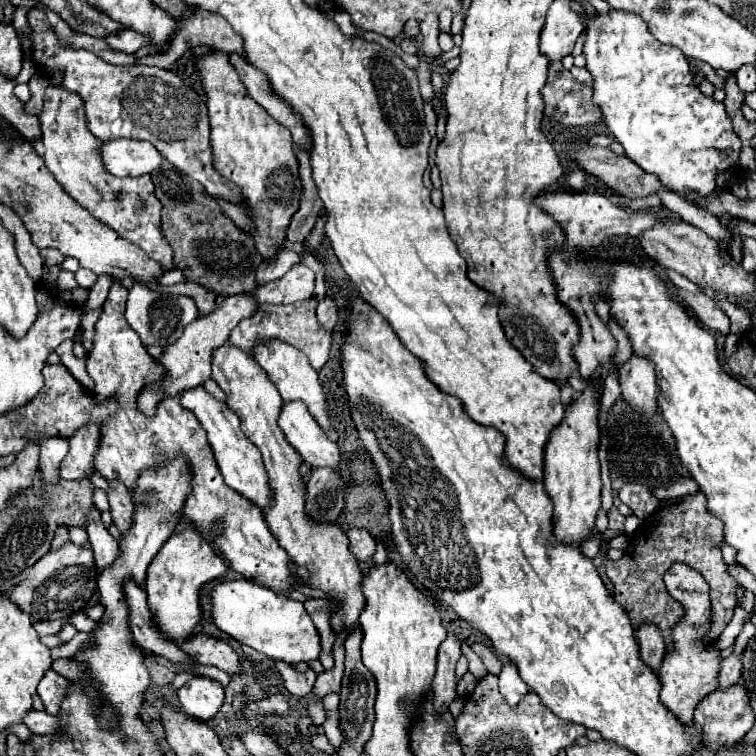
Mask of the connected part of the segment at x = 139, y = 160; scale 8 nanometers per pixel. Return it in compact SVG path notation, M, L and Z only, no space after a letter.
M114 139L102 145L102 159L106 171L116 177L140 177L152 173L164 163L164 157L152 143L134 139Z

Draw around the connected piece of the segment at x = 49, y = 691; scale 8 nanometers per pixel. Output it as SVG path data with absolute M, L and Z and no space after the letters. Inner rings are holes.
M52 669L46 671L46 675L42 677L42 681L38 685L38 695L44 701L46 713L60 715L60 705L62 705L64 697L68 695L70 685L72 683L68 679L62 679L62 675L54 673Z

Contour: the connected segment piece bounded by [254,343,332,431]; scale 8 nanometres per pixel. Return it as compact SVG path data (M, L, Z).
M264 343L262 347L258 347L258 351L254 353L254 359L260 363L260 367L266 371L268 379L276 385L276 389L282 395L284 403L290 401L302 401L310 415L316 419L316 423L324 429L330 431L332 429L332 421L328 417L328 405L326 405L326 395L324 389L318 381L318 373L312 369L312 365L308 363L306 355L302 355L298 349L286 345L286 343Z

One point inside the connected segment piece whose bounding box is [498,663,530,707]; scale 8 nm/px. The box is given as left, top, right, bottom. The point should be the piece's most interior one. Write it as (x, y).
(512, 687)

